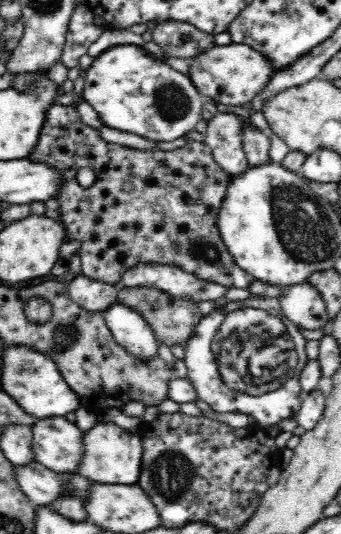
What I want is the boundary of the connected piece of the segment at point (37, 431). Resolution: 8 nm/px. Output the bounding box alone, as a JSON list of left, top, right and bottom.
[31,417,84,474]

